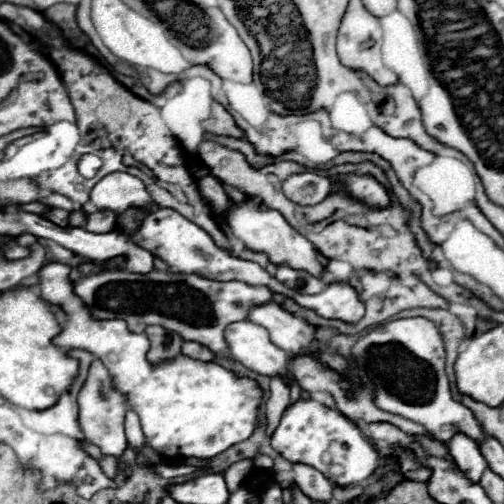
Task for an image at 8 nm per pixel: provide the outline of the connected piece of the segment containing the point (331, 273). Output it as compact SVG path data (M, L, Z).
M329 260L325 267L322 280L326 284L330 284L337 281L345 281L351 275L362 278L366 276L366 273L356 272L352 267L342 264L342 262L337 260Z

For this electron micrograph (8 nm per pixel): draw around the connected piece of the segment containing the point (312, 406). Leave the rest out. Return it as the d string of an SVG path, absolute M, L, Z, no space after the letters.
M300 399L284 411L276 433L272 435L272 447L292 463L300 461L316 467L326 479L340 487L362 485L376 471L380 461L376 449L362 437L354 421L314 399Z

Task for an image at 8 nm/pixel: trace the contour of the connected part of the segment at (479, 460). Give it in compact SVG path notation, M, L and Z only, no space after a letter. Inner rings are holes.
M456 433L450 443L448 449L454 457L454 461L458 463L458 467L472 479L478 481L482 471L486 469L486 459L482 457L482 453L478 451L478 443L474 439L470 439L464 433Z

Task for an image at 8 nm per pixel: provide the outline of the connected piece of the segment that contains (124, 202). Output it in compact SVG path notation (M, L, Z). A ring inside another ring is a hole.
M110 173L90 191L90 203L98 209L122 213L128 207L146 207L152 203L144 183L130 173Z

